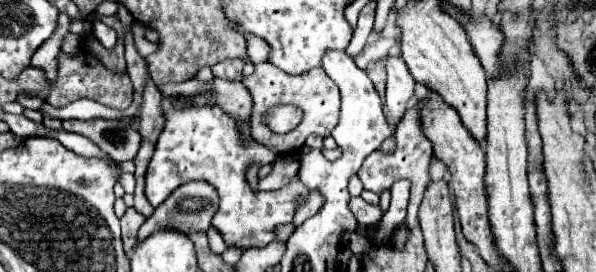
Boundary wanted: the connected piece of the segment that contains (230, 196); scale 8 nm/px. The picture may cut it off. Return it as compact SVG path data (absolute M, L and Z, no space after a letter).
M163 97L161 109L165 115L165 129L157 137L155 153L145 175L145 195L149 203L157 207L179 185L191 179L205 179L221 195L221 205L213 219L213 227L221 231L229 247L265 247L271 243L273 229L293 219L297 199L309 193L307 187L299 179L293 179L279 191L263 191L259 195L251 191L245 177L247 169L251 165L273 161L279 153L263 147L263 143L257 139L251 139L249 119L235 123L235 119L231 119L231 115L225 111L219 111L215 103L203 103L197 107L189 97Z

